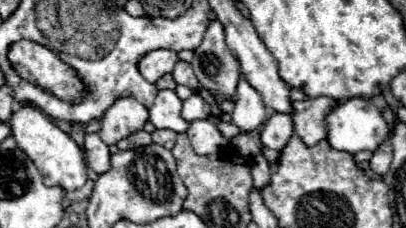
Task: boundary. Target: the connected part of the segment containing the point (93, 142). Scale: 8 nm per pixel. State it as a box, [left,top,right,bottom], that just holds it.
[85,134,111,174]

